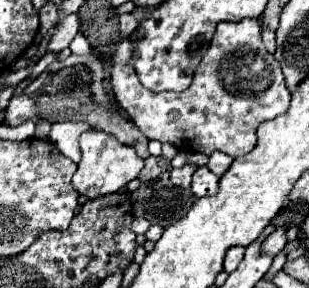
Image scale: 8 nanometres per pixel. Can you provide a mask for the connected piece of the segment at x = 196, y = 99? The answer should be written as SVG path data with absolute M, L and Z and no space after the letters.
M255 19L217 25L209 51L201 67L197 67L197 77L183 93L153 93L145 89L137 73L129 69L129 55L129 37L125 37L111 57L111 85L117 103L149 139L171 143L185 151L205 155L223 151L231 157L247 155L257 145L259 123L285 113L291 103L291 91L285 85L281 65L265 49L261 25Z

